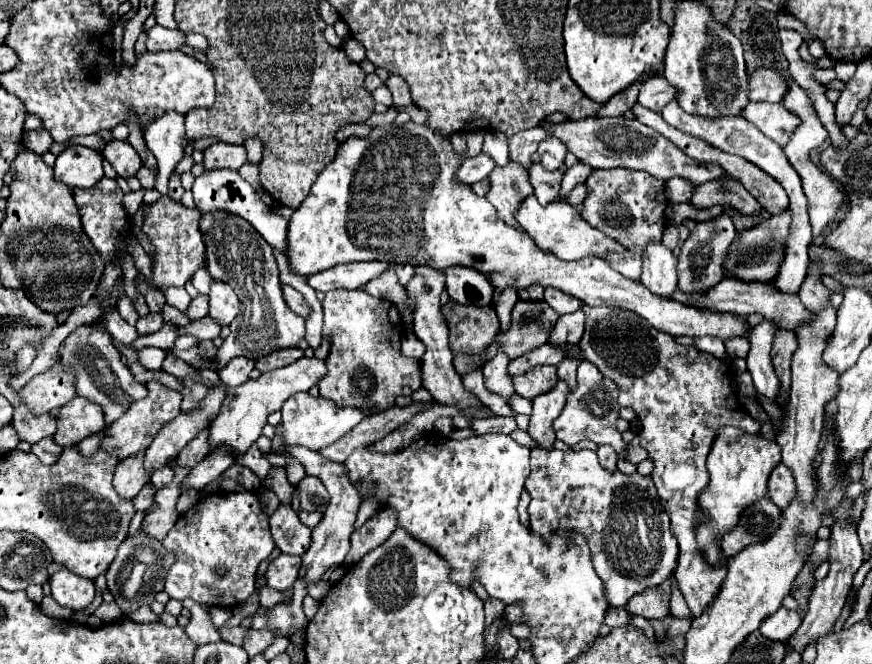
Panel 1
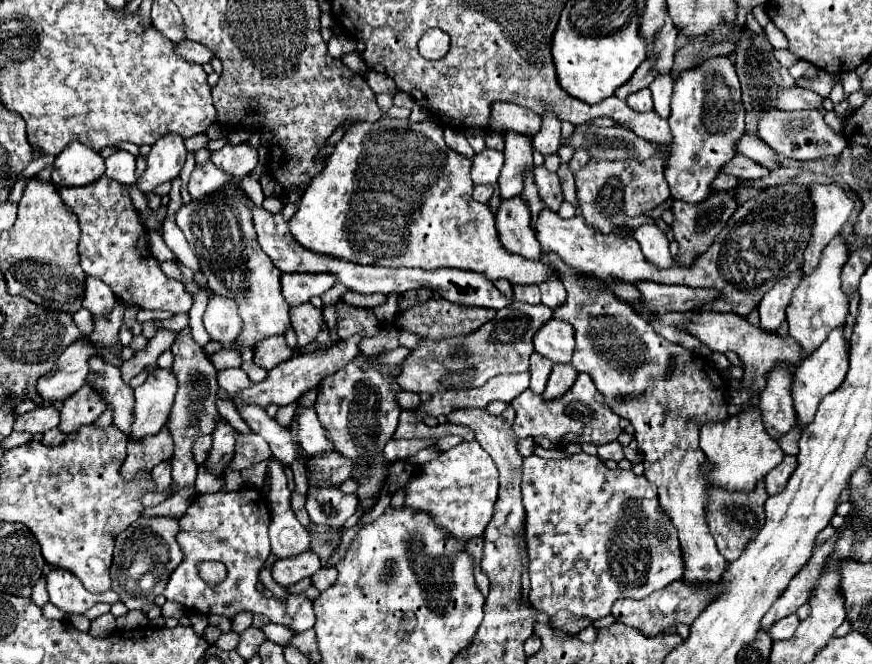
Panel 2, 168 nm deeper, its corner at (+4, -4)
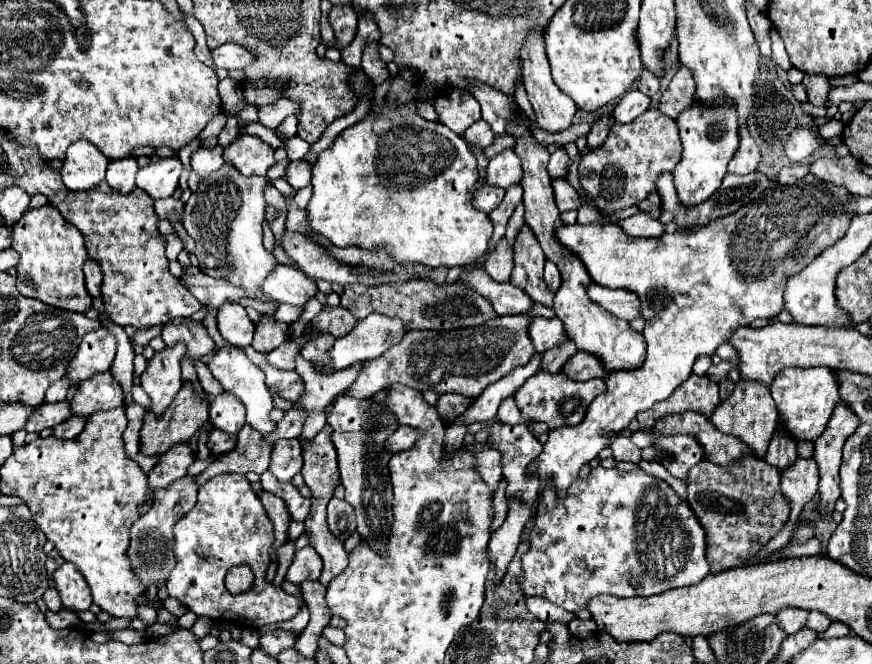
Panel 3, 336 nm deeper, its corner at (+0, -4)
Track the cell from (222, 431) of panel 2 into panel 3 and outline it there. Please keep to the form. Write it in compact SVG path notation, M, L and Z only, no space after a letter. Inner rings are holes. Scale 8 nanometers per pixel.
M223 392L221 396L213 398L209 406L209 420L213 422L215 428L223 430L225 434L237 436L245 424L243 406L239 406L237 398L231 398L231 394Z

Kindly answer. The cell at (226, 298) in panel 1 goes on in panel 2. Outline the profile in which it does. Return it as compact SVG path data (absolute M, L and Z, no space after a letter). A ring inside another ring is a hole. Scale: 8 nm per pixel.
M213 296L209 300L207 310L203 314L203 324L211 340L221 342L223 346L231 346L243 326L239 318L239 308L235 306L235 302L231 302L231 298L225 296Z

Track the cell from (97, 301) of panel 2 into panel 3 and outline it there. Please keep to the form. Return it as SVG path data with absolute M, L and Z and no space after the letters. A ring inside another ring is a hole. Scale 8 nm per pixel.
M87 258L85 262L85 284L87 284L87 292L91 294L91 298L101 298L101 270L99 264L91 258Z

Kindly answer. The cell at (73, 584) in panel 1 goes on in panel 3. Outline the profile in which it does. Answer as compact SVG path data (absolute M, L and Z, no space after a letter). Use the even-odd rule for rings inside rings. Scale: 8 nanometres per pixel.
M65 562L63 566L59 566L53 572L53 580L55 580L55 588L61 594L61 602L67 610L75 610L75 612L89 610L89 606L93 604L89 586L73 564Z

